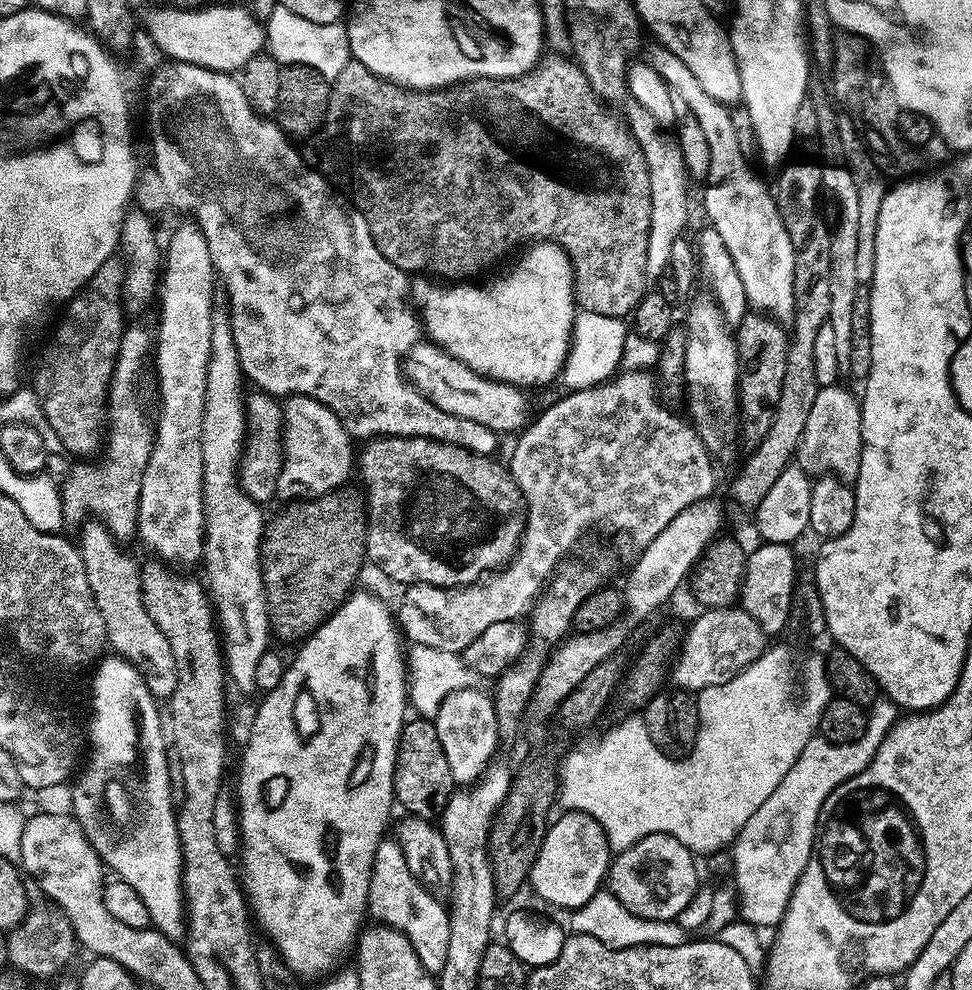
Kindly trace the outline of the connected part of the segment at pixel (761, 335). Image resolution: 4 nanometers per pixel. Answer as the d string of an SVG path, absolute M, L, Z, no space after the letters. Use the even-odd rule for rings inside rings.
M749 314L739 324L734 339L740 359L739 423L742 425L743 439L746 438L750 445L757 446L770 433L775 412L778 410L778 402L781 401L790 336L785 325L777 323L772 317Z

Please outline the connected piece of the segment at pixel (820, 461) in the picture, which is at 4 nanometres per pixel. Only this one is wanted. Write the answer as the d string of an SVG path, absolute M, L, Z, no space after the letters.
M843 386L821 388L807 419L798 449L798 464L812 478L837 476L845 484L855 485L862 470L862 400Z

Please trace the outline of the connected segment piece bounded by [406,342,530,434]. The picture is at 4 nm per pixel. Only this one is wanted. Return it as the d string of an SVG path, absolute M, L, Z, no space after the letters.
M422 342L413 348L406 361L406 379L423 394L438 410L466 422L478 422L497 434L519 433L529 423L528 400L515 384L502 384L479 376L470 366L448 352L441 351L431 342Z

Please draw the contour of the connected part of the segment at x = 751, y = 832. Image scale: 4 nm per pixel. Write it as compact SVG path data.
M882 694L875 700L874 706L868 709L866 733L862 738L850 744L834 744L824 737L814 737L800 755L794 769L790 770L790 774L784 778L772 797L750 818L732 848L732 874L738 888L739 915L743 921L762 930L779 927L784 920L785 910L788 909L793 892L806 866L812 860L822 806L838 785L856 777L872 764L878 750L881 749L882 742L889 736L890 730L899 719L900 709L897 704L889 696Z

